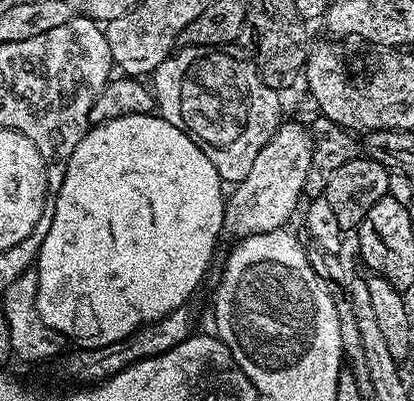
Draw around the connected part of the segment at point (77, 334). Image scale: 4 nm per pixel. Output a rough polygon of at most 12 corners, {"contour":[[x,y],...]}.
{"contour":[[159,114],[95,124],[36,254],[81,348],[185,306],[224,231]]}

